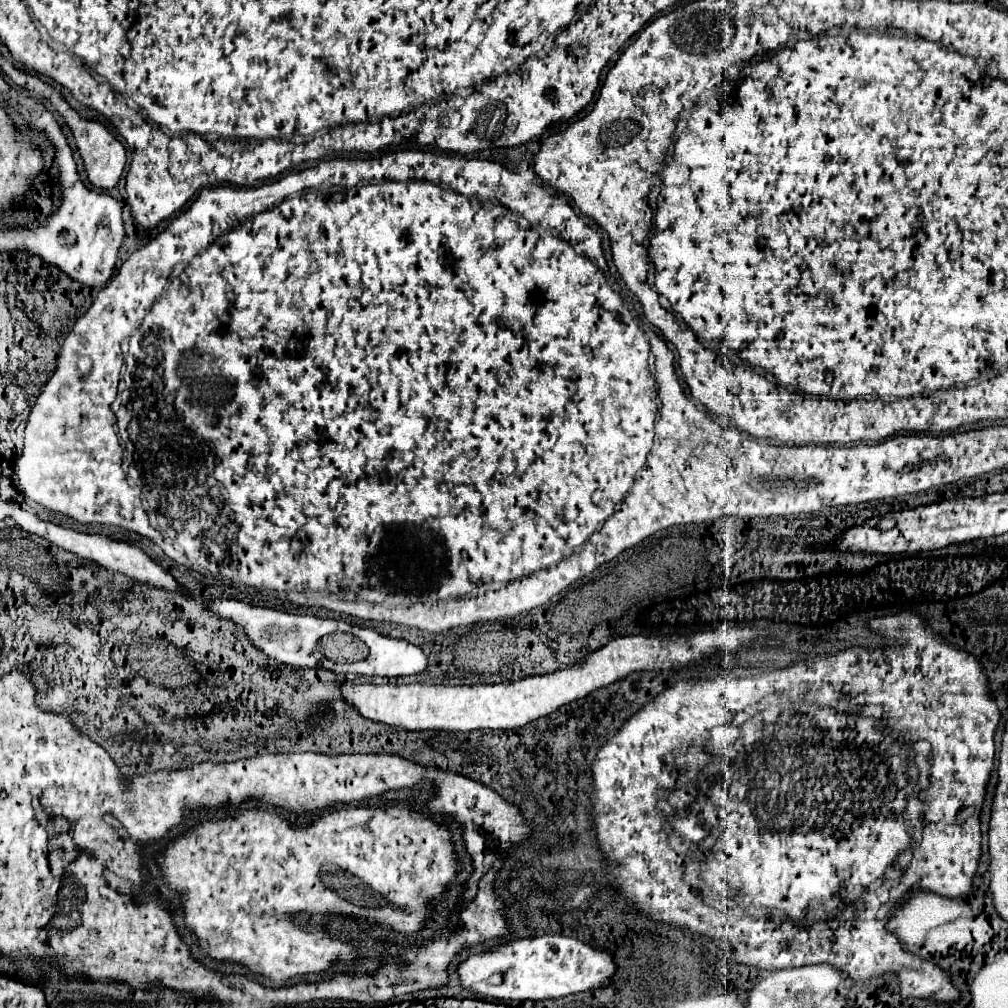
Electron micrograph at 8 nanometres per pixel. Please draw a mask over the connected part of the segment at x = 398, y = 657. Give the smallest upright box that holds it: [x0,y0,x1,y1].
[332,625,426,677]

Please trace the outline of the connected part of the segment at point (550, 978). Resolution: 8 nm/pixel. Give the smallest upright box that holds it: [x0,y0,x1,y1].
[456,935,614,1001]

